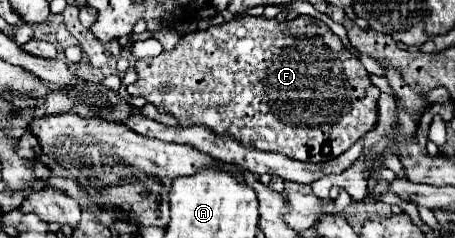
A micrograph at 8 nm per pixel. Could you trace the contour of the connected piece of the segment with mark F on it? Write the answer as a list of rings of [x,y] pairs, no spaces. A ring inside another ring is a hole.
[[[241,17],[237,21],[231,23],[223,23],[217,27],[209,27],[205,31],[193,31],[193,33],[185,33],[179,43],[171,49],[171,51],[163,51],[157,57],[147,57],[147,59],[139,59],[135,61],[135,71],[139,75],[139,79],[127,87],[131,97],[143,97],[147,103],[153,103],[155,107],[165,107],[183,127],[187,125],[205,125],[209,129],[213,129],[217,135],[233,135],[237,141],[241,141],[247,147],[255,147],[261,151],[269,151],[269,153],[283,153],[291,159],[297,161],[311,161],[311,163],[323,163],[329,159],[339,157],[341,153],[345,153],[355,141],[359,141],[367,131],[373,129],[373,123],[377,123],[377,99],[381,95],[381,91],[371,83],[365,67],[361,65],[359,59],[355,59],[339,41],[339,37],[335,33],[329,31],[329,27],[319,21],[319,19],[311,19],[311,17],[297,17],[291,23],[281,21],[277,23],[275,19],[267,21],[261,17]],[[163,85],[171,85],[169,93],[163,93],[161,87]]]

